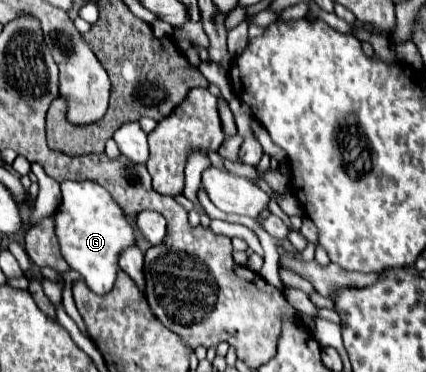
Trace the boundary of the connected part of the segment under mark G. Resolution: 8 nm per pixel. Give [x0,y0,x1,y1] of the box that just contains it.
[55,181,133,295]

